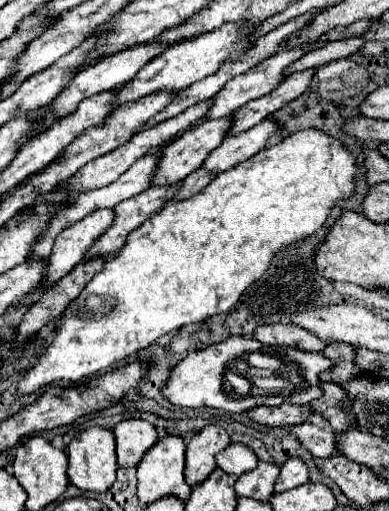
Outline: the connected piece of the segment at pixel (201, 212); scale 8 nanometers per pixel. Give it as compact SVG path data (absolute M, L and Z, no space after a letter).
M303 131L303 133L295 133L295 137L287 137L283 141L279 141L277 145L273 147L265 147L263 151L259 151L257 155L253 155L249 161L243 161L239 165L235 165L233 169L229 171L223 171L219 177L215 177L197 197L191 197L191 199L185 199L181 203L167 203L159 213L155 213L153 217L149 217L141 227L137 227L135 231L129 233L127 237L127 243L125 247L111 259L103 265L103 269L89 281L89 285L85 285L85 289L79 293L79 297L75 301L71 301L67 305L67 309L63 311L61 319L59 319L59 325L57 325L57 335L55 339L51 341L51 345L45 349L45 353L39 357L37 365L33 365L27 373L25 373L25 379L19 381L17 385L17 397L23 397L23 395L29 395L29 393L35 393L43 387L47 387L49 383L53 381L71 381L71 383L77 383L101 369L107 369L123 359L127 359L129 355L135 355L139 349L145 349L149 347L153 341L157 341L159 337L167 335L167 333L173 333L173 331L179 331L181 327L185 325L191 325L191 323L201 323L213 315L219 315L219 313L227 313L241 297L241 293L253 283L257 281L265 271L267 271L267 265L271 261L271 257L283 249L283 247L289 247L293 245L295 241L301 241L309 235L313 235L327 219L327 213L329 209L339 201L339 199L349 199L353 195L353 177L357 173L357 165L355 165L355 157L353 153L349 153L337 139L333 137L327 137L327 133L317 133L317 131Z

